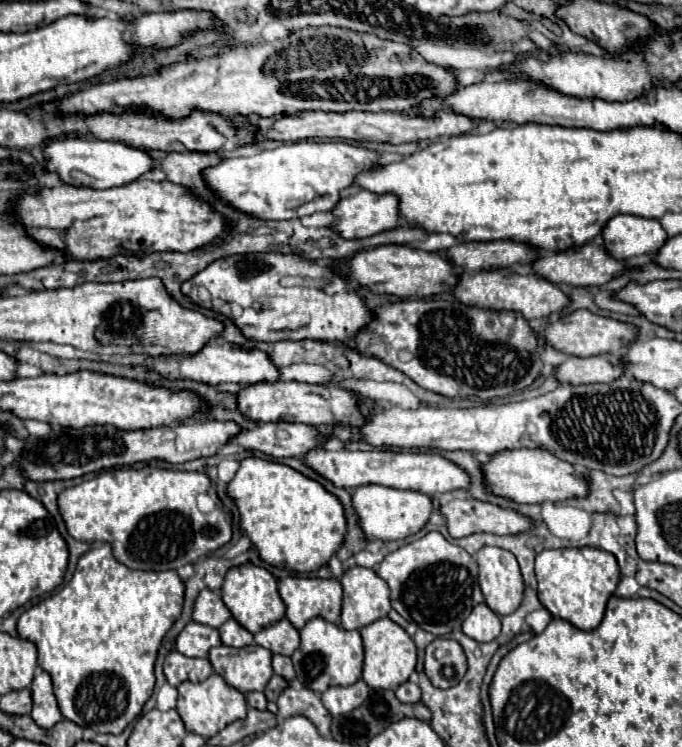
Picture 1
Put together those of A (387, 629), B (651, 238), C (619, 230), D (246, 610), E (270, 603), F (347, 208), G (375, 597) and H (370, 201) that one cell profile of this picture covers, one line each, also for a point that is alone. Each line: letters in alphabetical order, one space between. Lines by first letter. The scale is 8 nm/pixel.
A
B C
D E
F H
G

